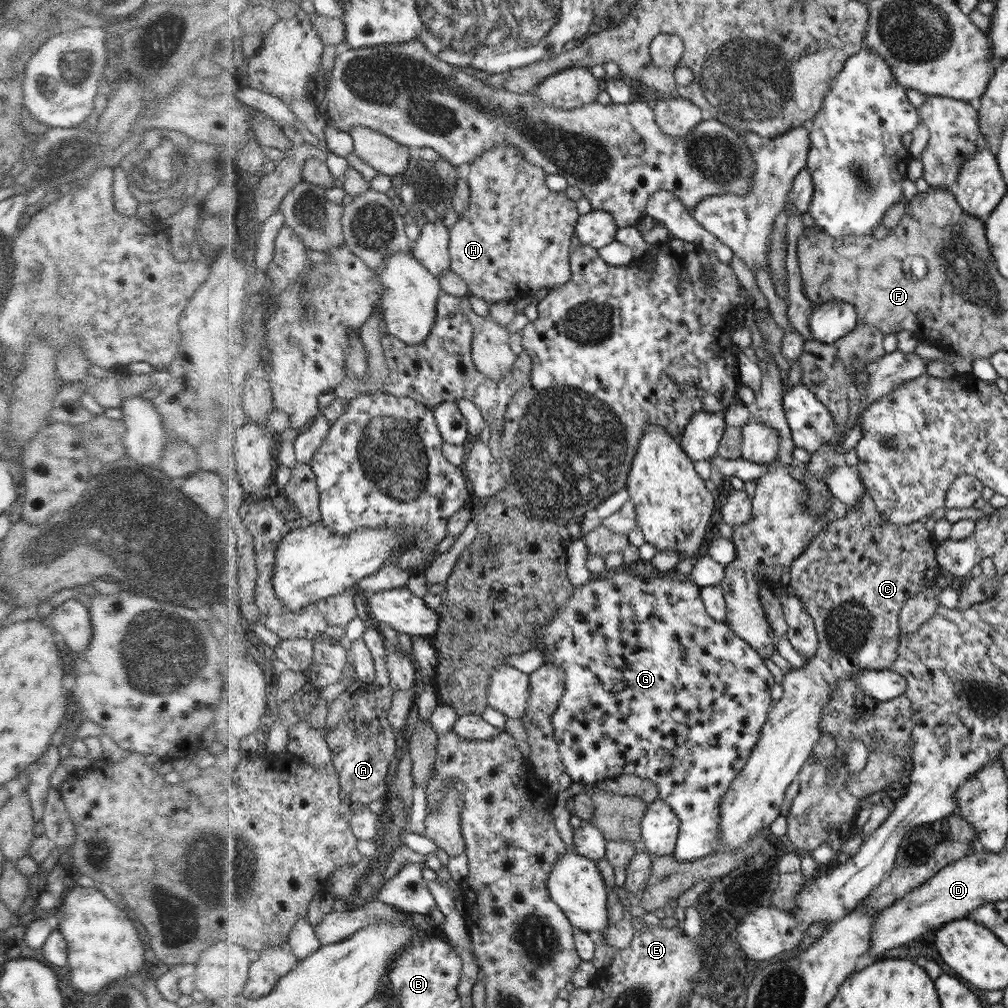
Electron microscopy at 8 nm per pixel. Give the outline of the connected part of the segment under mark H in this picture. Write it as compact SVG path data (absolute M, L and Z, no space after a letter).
M493 144L490 150L479 156L478 161L472 167L469 175L469 183L471 187L472 199L471 207L464 214L460 215L459 221L451 230L451 257L453 260L452 270L456 271L462 278L465 278L470 285L470 296L479 296L482 300L486 300L490 304L498 302L498 300L515 301L526 294L534 294L541 288L550 290L554 287L562 287L564 283L571 280L572 268L568 264L568 256L570 254L570 246L572 246L572 234L574 234L574 226L578 224L578 212L576 212L576 203L566 198L565 192L554 193L546 184L547 171L540 168L536 164L532 164L527 157L523 155L520 148L516 148L514 144Z

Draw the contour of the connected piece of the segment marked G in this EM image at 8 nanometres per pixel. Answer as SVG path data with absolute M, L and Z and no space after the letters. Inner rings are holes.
M626 567L604 575L592 576L588 584L574 588L573 595L568 602L557 610L554 618L540 628L541 648L546 650L546 663L554 663L562 670L565 679L565 691L559 702L559 707L552 715L552 724L555 727L555 739L562 756L563 764L573 782L586 785L602 782L606 779L615 779L622 774L636 774L655 782L660 792L658 798L671 805L680 819L678 846L675 847L673 857L682 862L702 859L717 853L719 850L720 805L728 787L736 779L739 772L747 764L756 744L759 742L762 728L768 720L770 708L770 688L774 686L774 678L767 668L766 660L753 646L741 638L731 625L718 622L706 609L701 596L701 587L687 580L675 580L662 573L651 574L647 580L637 576L636 569Z

